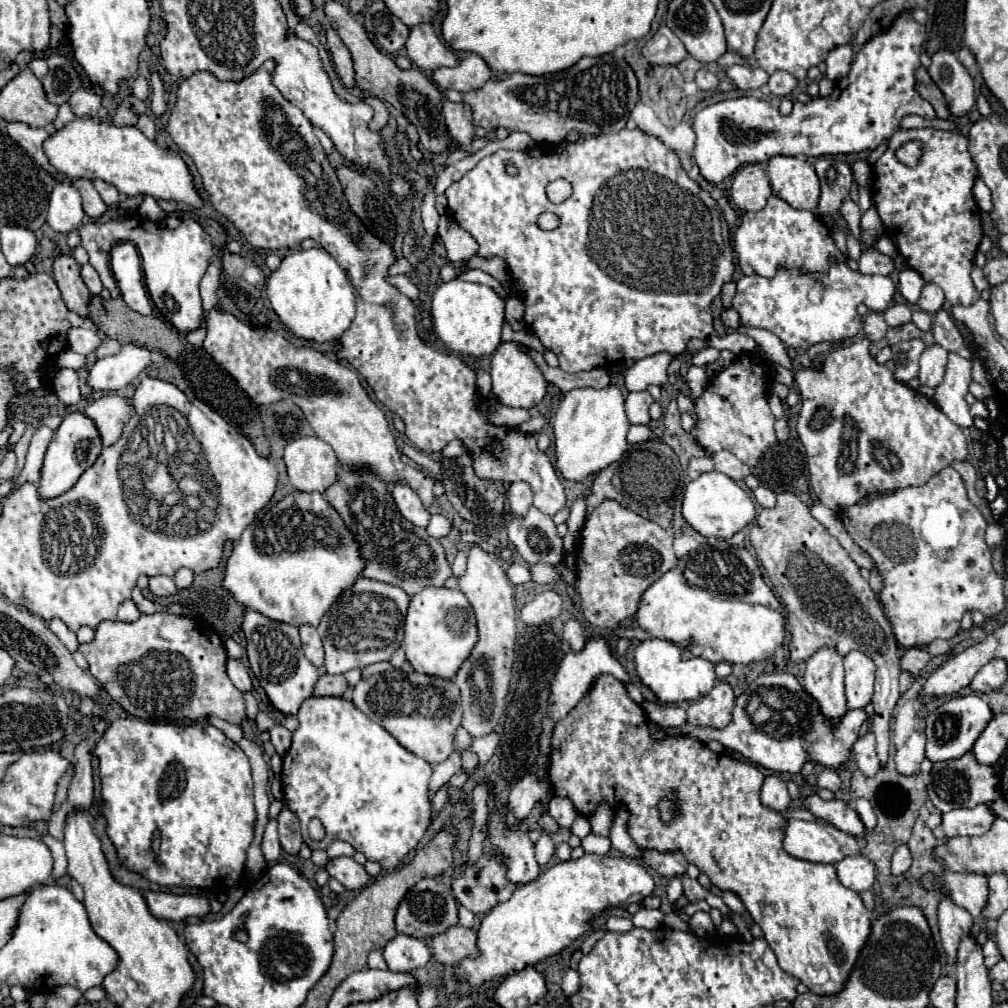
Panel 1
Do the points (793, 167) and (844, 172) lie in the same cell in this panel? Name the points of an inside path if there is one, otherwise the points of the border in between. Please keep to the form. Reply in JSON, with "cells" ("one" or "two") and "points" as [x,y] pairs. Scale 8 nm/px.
{"cells":"two","points":[[812,161],[821,189],[816,211]]}

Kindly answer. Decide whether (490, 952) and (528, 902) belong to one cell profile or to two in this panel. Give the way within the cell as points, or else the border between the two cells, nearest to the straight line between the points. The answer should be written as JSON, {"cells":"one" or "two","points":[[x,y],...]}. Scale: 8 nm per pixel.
{"cells":"one","points":[[498,926],[516,916]]}

